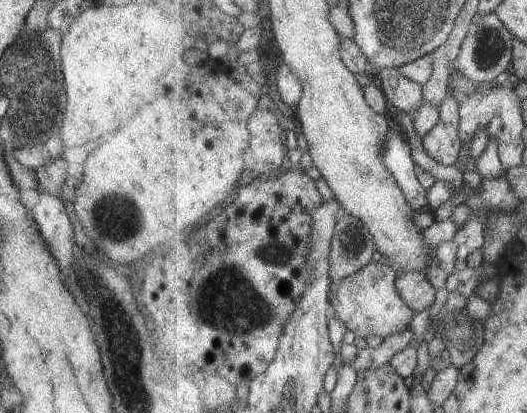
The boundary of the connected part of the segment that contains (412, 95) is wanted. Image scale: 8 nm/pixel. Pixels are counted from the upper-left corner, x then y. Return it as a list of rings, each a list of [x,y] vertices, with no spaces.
[[[386,68],[377,72],[385,96],[400,112],[411,115],[411,112],[417,112],[426,103],[422,85],[408,79],[399,68]]]

